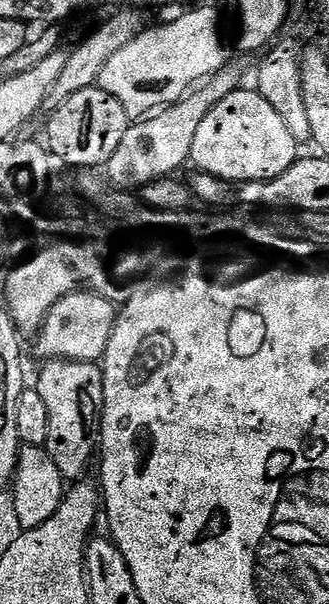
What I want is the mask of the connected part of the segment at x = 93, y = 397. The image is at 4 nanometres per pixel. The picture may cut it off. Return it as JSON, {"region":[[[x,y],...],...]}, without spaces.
{"region":[[[48,360],[41,374],[35,381],[35,388],[39,395],[43,395],[43,403],[47,407],[47,415],[51,415],[51,424],[47,434],[47,443],[43,446],[55,459],[55,467],[59,467],[62,477],[66,482],[76,483],[86,476],[89,464],[94,464],[95,454],[99,449],[101,436],[101,412],[105,406],[103,399],[103,375],[101,365],[91,361],[58,361]]]}

